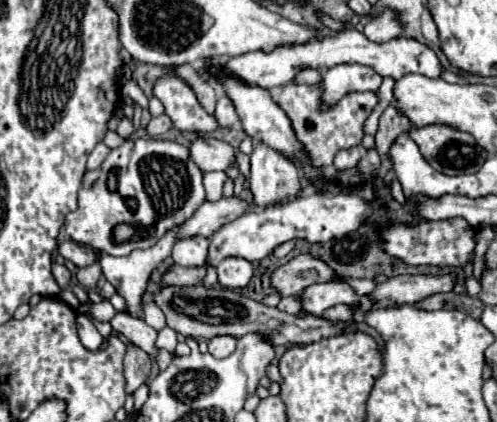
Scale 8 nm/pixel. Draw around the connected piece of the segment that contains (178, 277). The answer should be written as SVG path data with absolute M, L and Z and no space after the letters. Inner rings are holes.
M173 265L173 267L163 275L163 283L165 283L165 285L197 285L197 283L203 283L205 271L207 271L205 267L187 269L187 267Z

